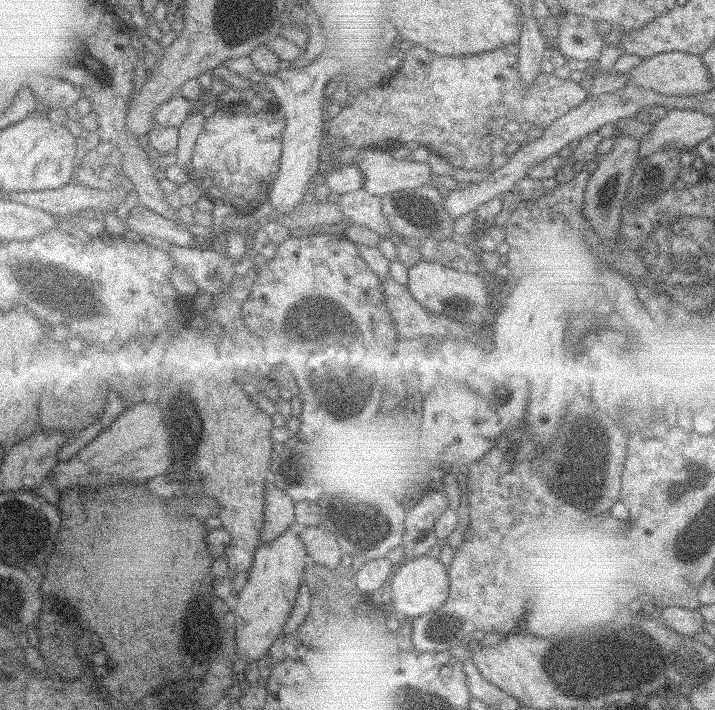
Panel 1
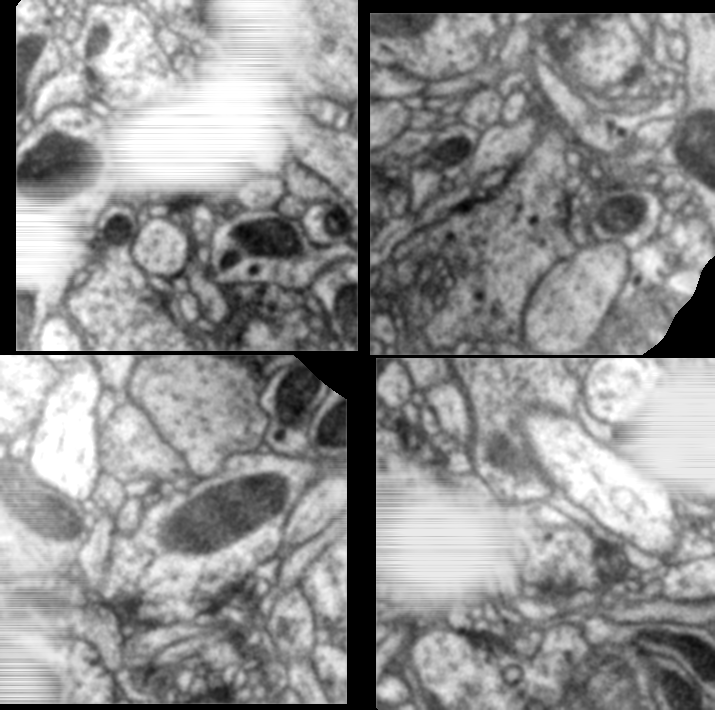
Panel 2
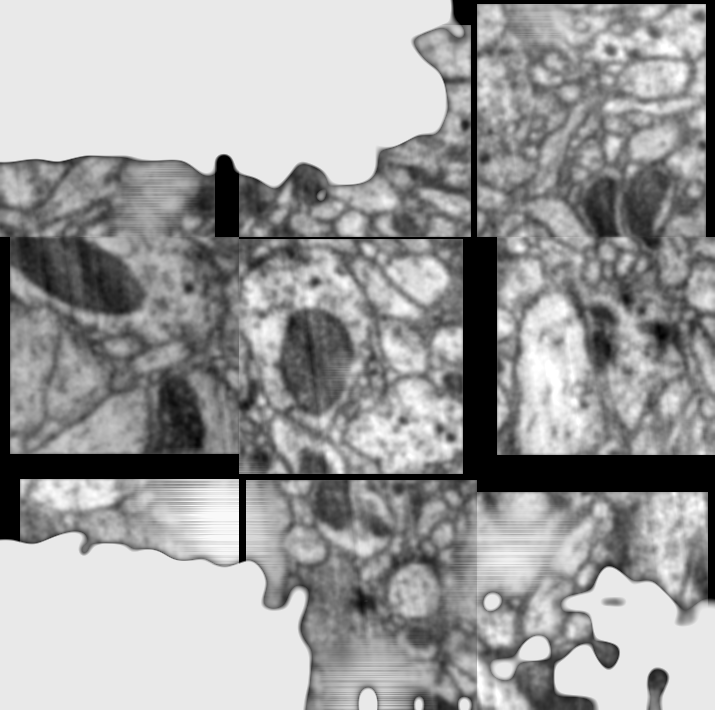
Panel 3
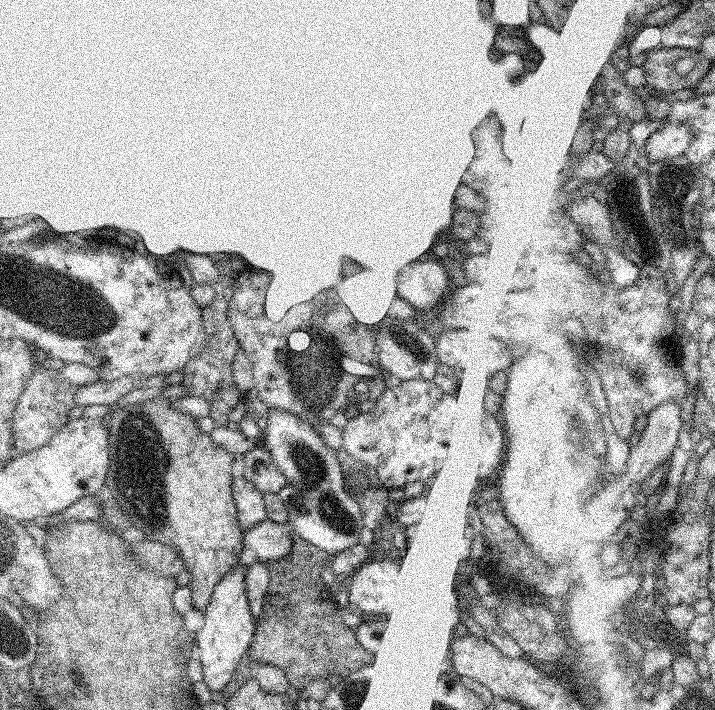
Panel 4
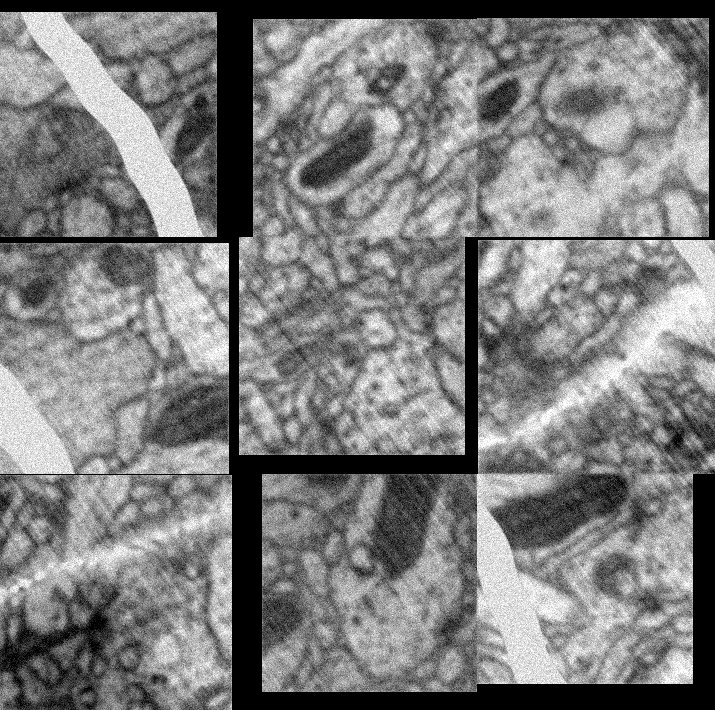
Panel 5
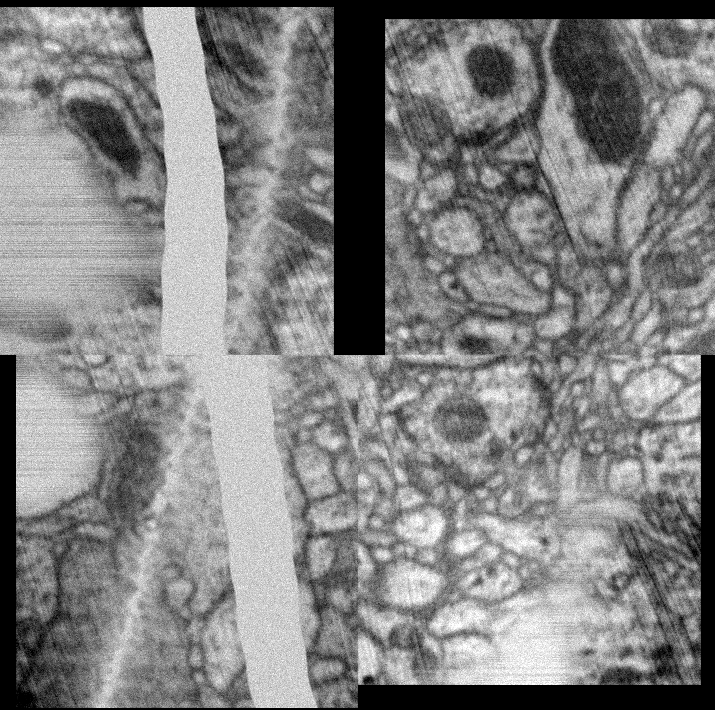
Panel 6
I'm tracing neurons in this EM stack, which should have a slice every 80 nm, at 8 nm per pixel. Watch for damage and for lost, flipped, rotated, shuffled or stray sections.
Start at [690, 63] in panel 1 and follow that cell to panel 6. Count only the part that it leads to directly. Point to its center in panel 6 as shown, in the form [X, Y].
[642, 393]

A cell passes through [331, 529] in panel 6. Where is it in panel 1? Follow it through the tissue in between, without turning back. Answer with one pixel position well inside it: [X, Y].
[320, 545]

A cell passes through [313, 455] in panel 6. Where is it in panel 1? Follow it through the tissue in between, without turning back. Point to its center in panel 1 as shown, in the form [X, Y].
[278, 510]

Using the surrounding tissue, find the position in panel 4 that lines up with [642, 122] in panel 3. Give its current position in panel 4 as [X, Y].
[670, 114]

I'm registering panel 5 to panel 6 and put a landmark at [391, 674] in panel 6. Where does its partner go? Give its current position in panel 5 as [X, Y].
[598, 161]

